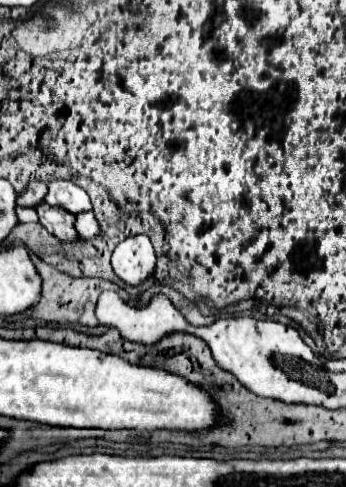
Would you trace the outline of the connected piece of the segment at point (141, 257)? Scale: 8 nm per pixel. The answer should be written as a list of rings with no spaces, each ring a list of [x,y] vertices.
[[[131,236],[117,244],[111,266],[115,274],[133,288],[143,286],[143,282],[155,272],[155,250],[147,236]]]

